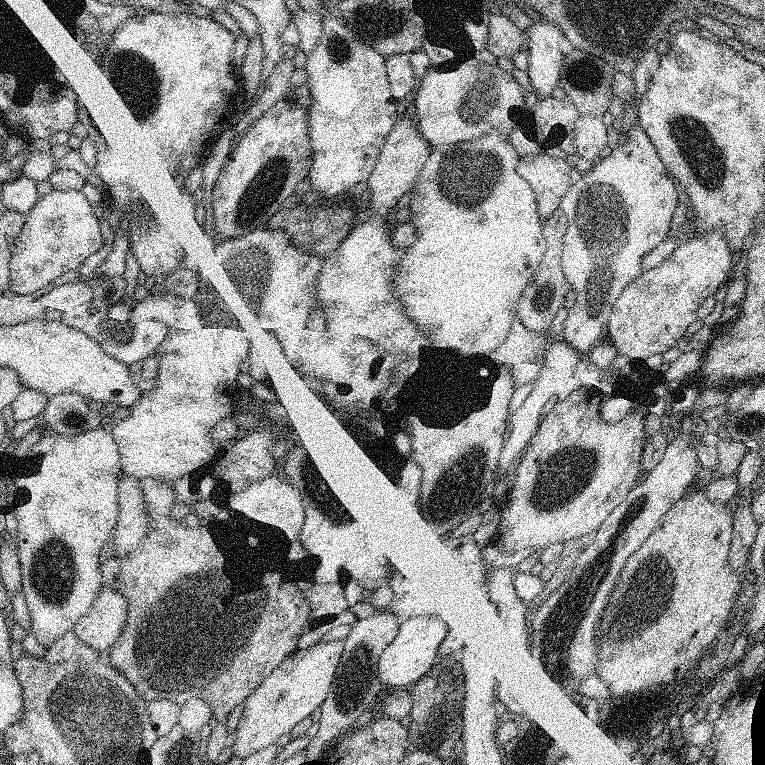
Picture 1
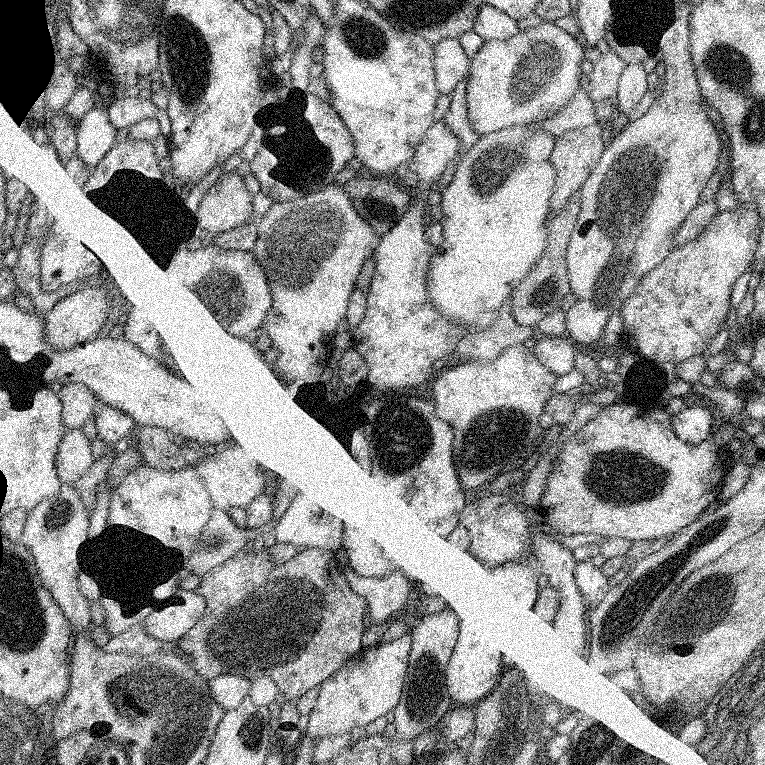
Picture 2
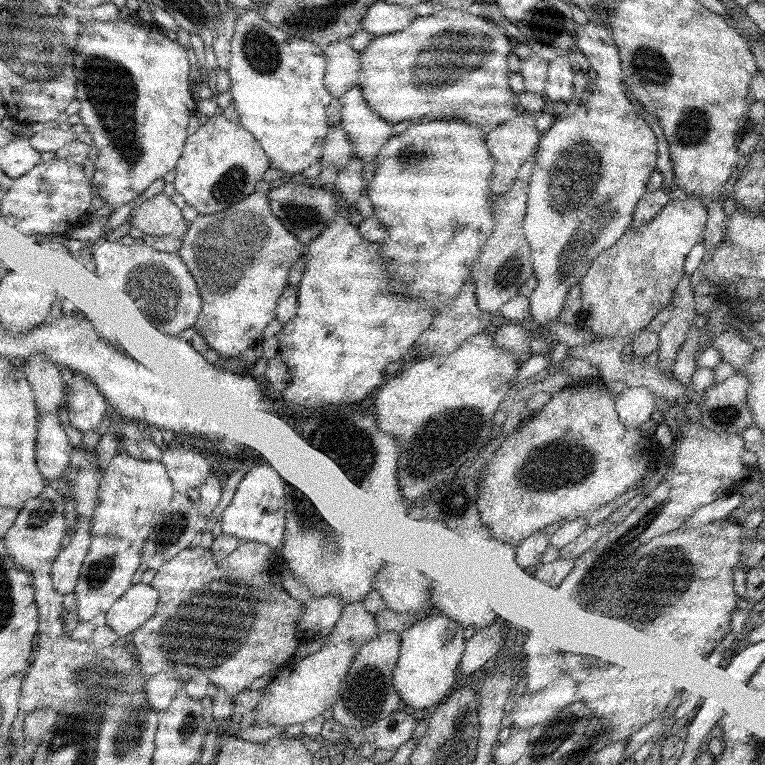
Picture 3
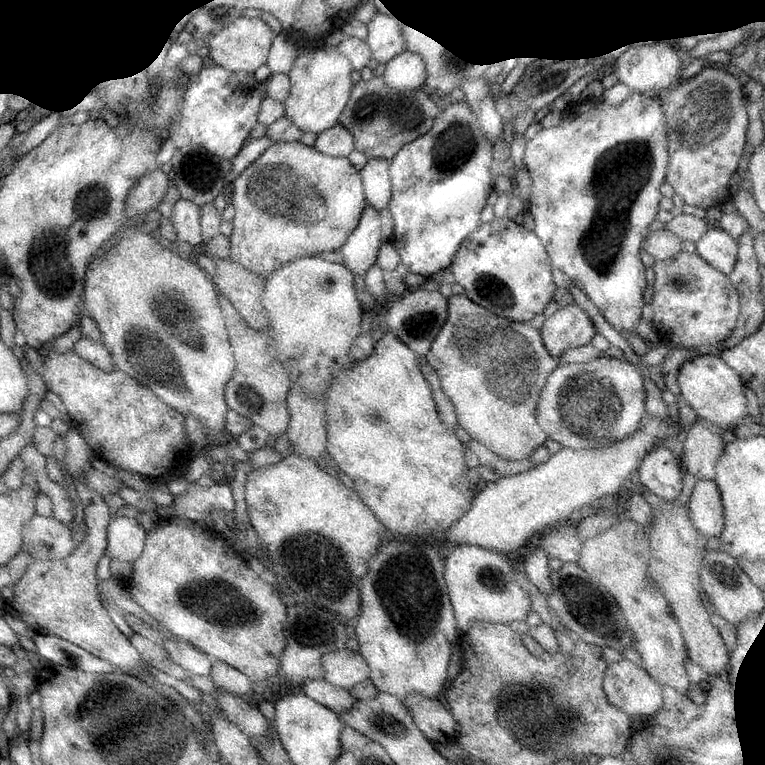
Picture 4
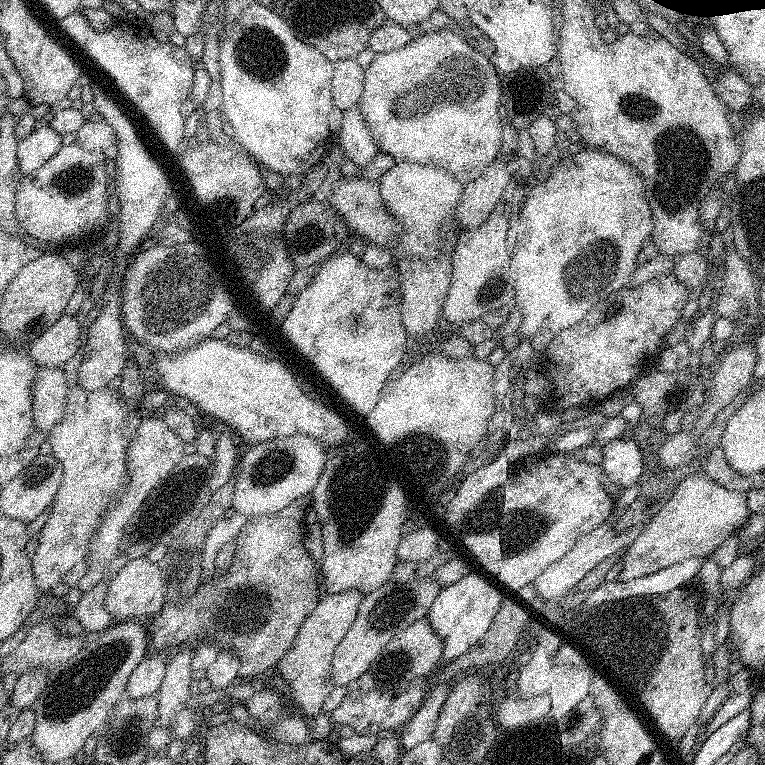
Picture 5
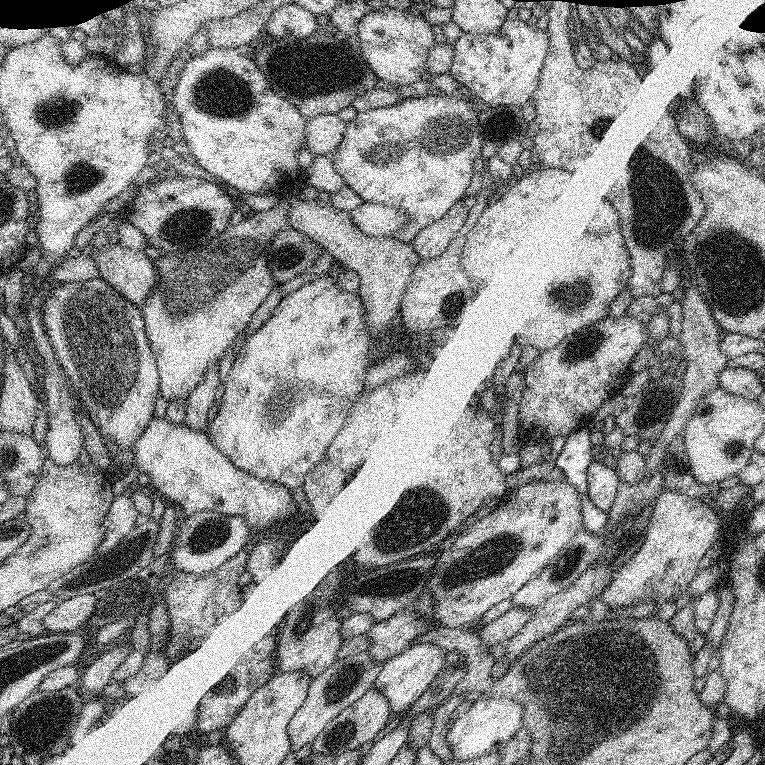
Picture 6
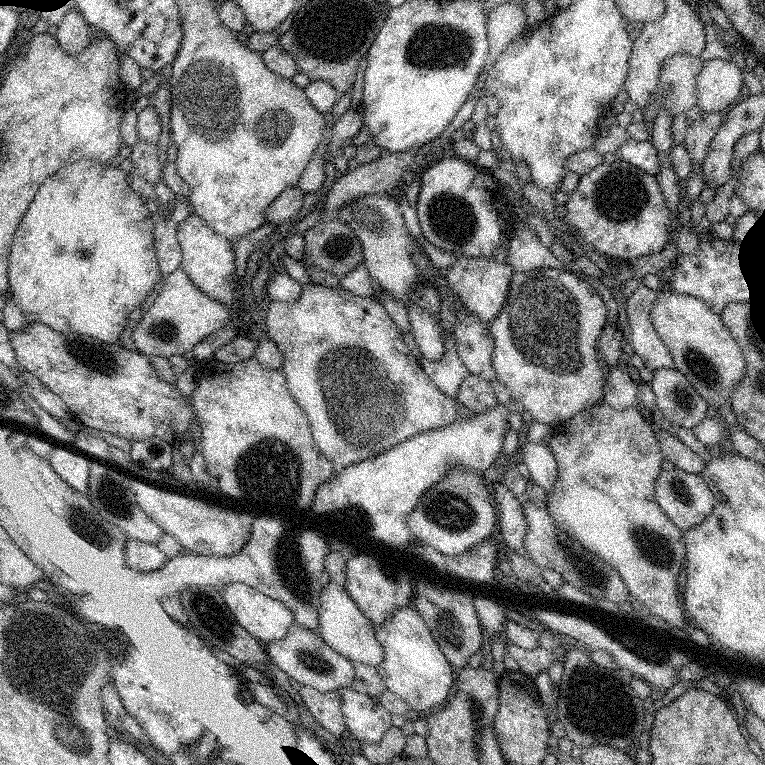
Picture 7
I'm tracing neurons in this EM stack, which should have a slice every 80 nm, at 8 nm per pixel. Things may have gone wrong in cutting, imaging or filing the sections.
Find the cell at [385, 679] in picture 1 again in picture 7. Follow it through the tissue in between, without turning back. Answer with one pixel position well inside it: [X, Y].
[268, 621]

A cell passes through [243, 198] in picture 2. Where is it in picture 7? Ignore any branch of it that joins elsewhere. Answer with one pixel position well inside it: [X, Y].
[482, 286]

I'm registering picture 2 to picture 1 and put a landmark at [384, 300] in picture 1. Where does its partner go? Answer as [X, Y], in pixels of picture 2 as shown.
[408, 283]

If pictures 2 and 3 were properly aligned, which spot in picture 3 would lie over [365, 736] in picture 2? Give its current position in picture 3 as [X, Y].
[298, 738]

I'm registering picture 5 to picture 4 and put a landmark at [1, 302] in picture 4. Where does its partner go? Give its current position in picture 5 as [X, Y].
[733, 213]

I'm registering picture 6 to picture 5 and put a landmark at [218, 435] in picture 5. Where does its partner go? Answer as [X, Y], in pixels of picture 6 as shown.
[168, 506]

